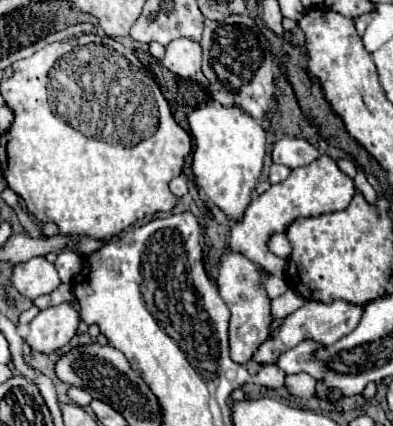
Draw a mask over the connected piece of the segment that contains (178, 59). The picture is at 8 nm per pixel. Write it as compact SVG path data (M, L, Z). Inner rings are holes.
M178 38L166 48L166 56L162 64L172 74L180 78L190 78L200 70L200 62L202 62L200 44L186 38Z

